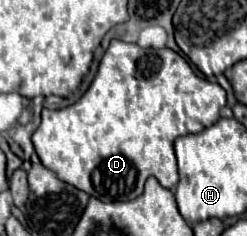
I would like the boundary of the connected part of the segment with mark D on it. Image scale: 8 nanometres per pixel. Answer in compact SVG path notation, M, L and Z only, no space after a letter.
M113 39L109 49L105 51L103 59L101 59L101 65L99 65L99 71L91 83L91 87L87 89L87 93L75 101L73 105L65 107L65 109L43 109L41 113L41 125L37 127L37 131L33 133L33 145L35 145L35 151L41 159L41 163L49 169L53 169L57 173L57 177L81 191L85 191L87 195L99 199L99 201L129 201L129 199L135 199L143 193L143 185L147 181L147 177L157 177L157 181L171 189L177 185L179 181L179 171L177 171L177 159L175 159L175 151L173 151L173 141L181 135L189 135L189 133L201 133L205 127L211 127L213 123L217 123L219 119L219 111L221 107L225 107L225 89L219 85L219 83L211 83L207 79L201 79L195 75L195 71L189 67L189 63L175 51L171 49L143 49L135 43L125 43L125 41L119 41L119 39Z

